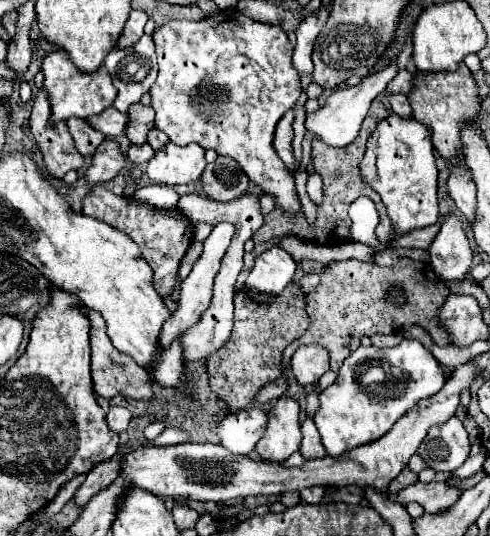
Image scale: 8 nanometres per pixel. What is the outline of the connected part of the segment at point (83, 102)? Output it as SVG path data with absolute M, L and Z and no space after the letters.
M63 50L51 52L43 58L41 70L45 74L43 80L43 90L49 96L49 106L51 106L51 118L49 124L57 124L61 120L67 120L71 116L77 118L89 118L93 114L101 114L105 108L109 108L117 96L117 88L113 86L107 70L101 66L99 72L95 74L83 74L75 68L75 64L69 60L69 56Z

